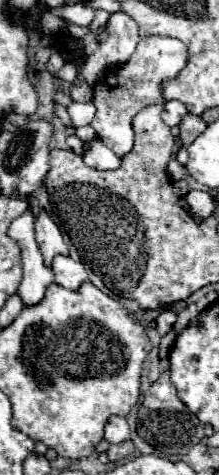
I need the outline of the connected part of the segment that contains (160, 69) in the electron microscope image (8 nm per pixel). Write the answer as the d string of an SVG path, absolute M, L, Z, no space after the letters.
M159 35L143 37L127 63L119 65L115 71L103 75L95 83L93 105L97 107L97 113L95 113L95 119L91 121L91 127L95 129L97 137L117 157L125 157L131 151L131 147L135 145L135 131L131 127L133 117L143 107L167 103L167 99L163 99L161 83L165 79L175 79L175 75L179 75L179 71L187 65L187 61L189 61L187 47L179 39L159 37Z

